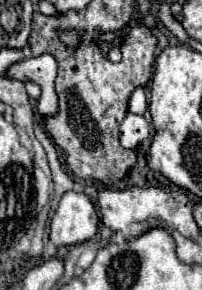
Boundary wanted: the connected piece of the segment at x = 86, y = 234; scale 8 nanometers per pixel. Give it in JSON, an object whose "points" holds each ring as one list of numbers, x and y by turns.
{"points":[[65,192,49,224,49,238,57,246,73,246,97,234,99,216,85,194]]}

